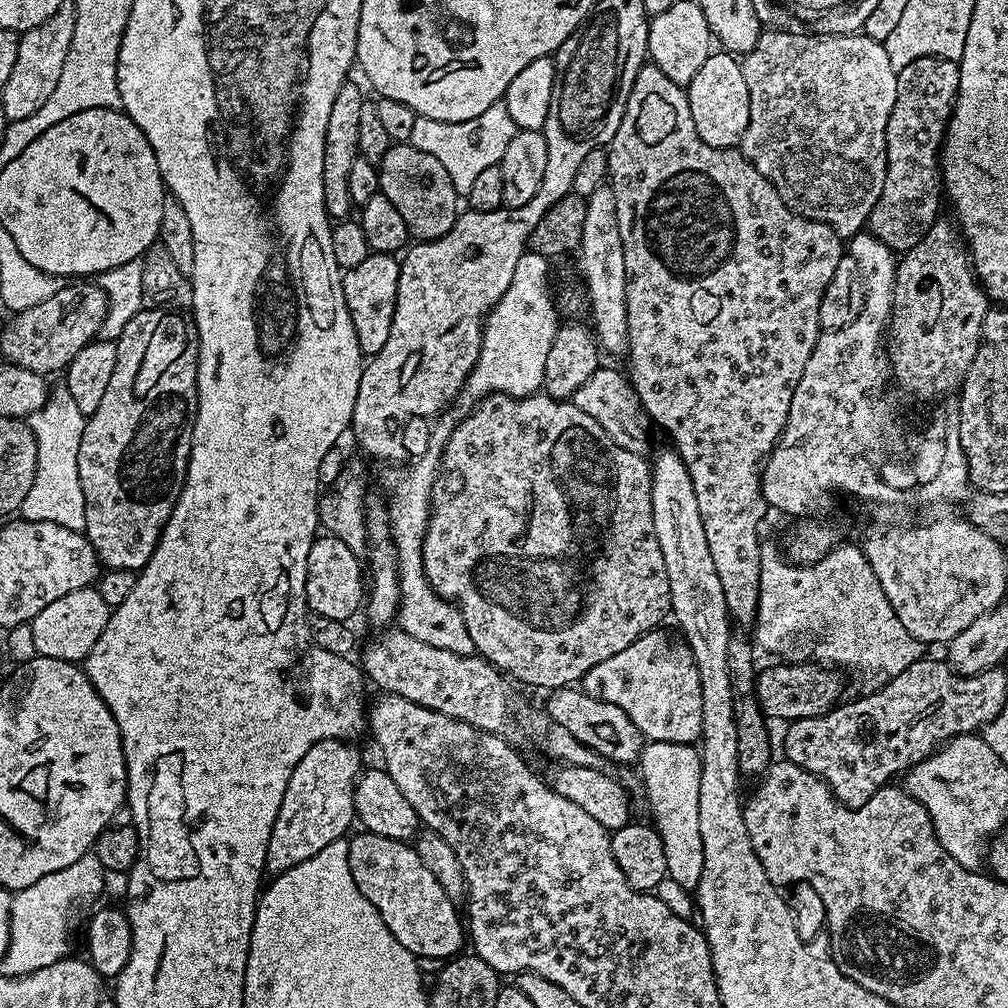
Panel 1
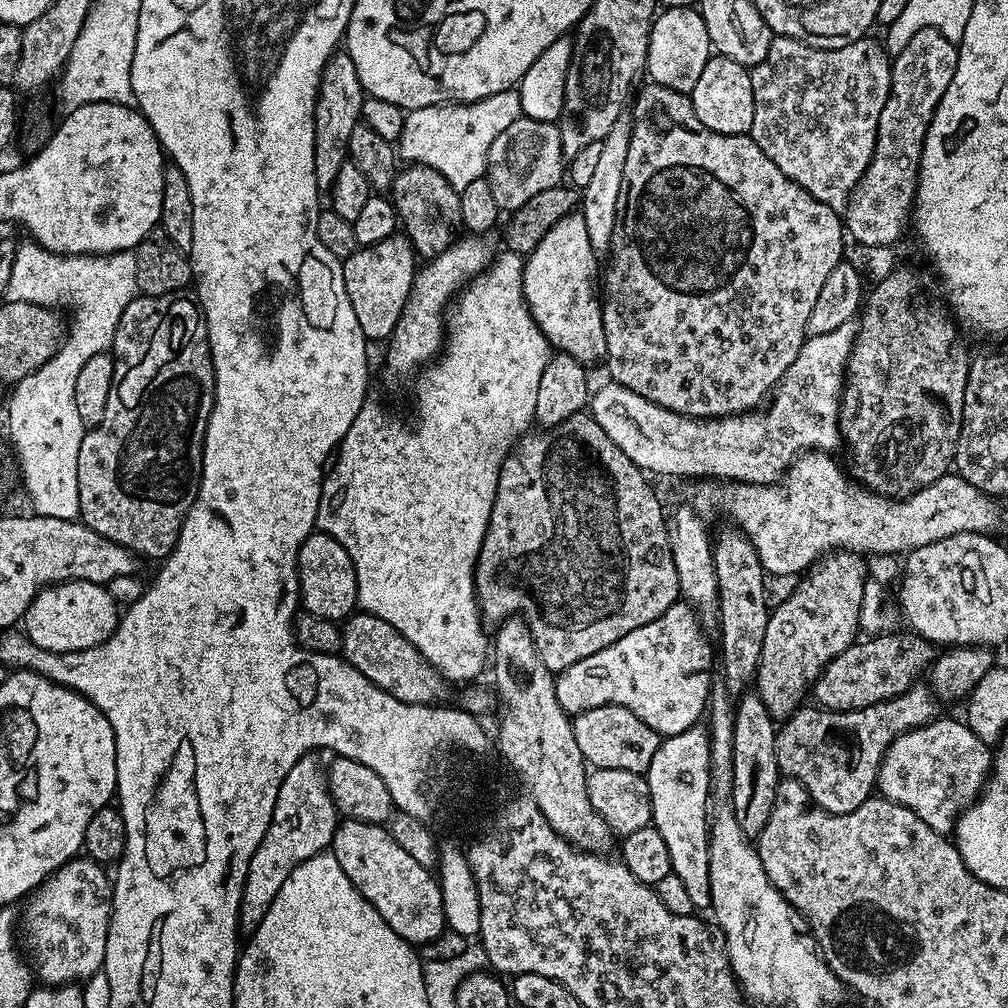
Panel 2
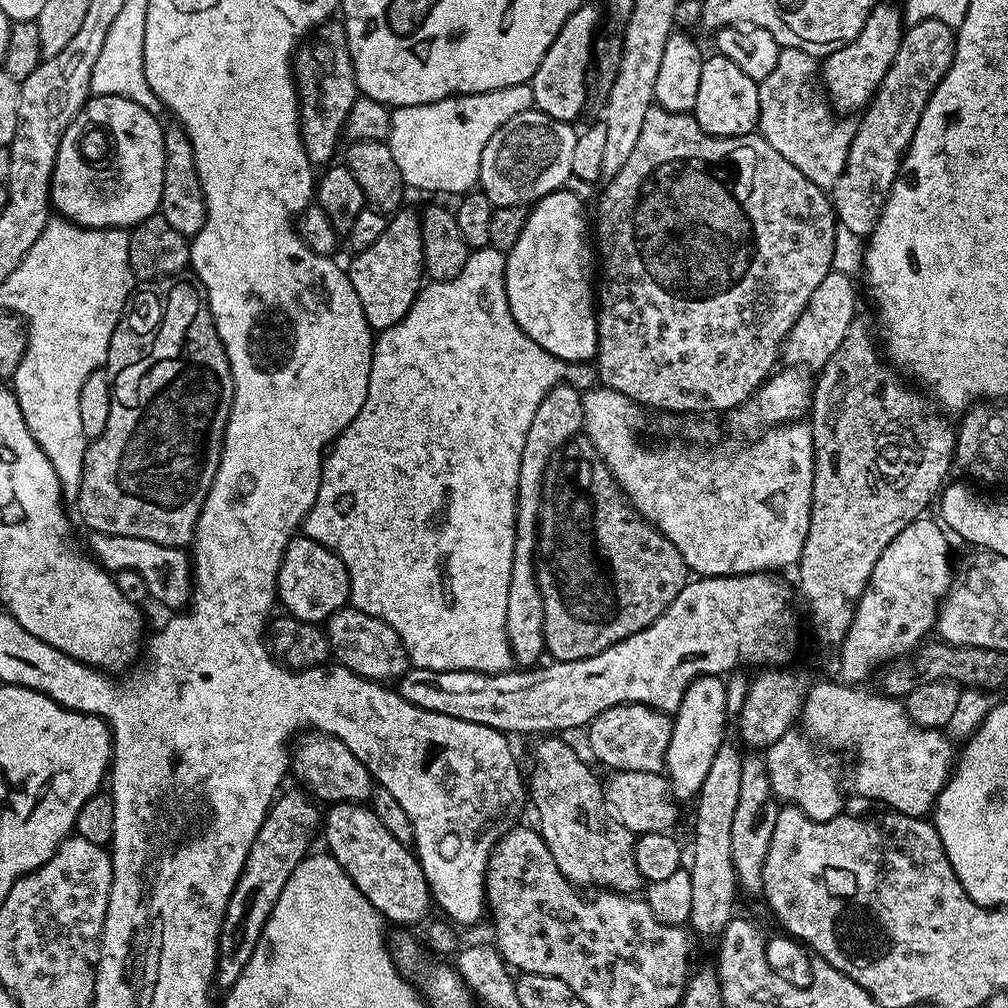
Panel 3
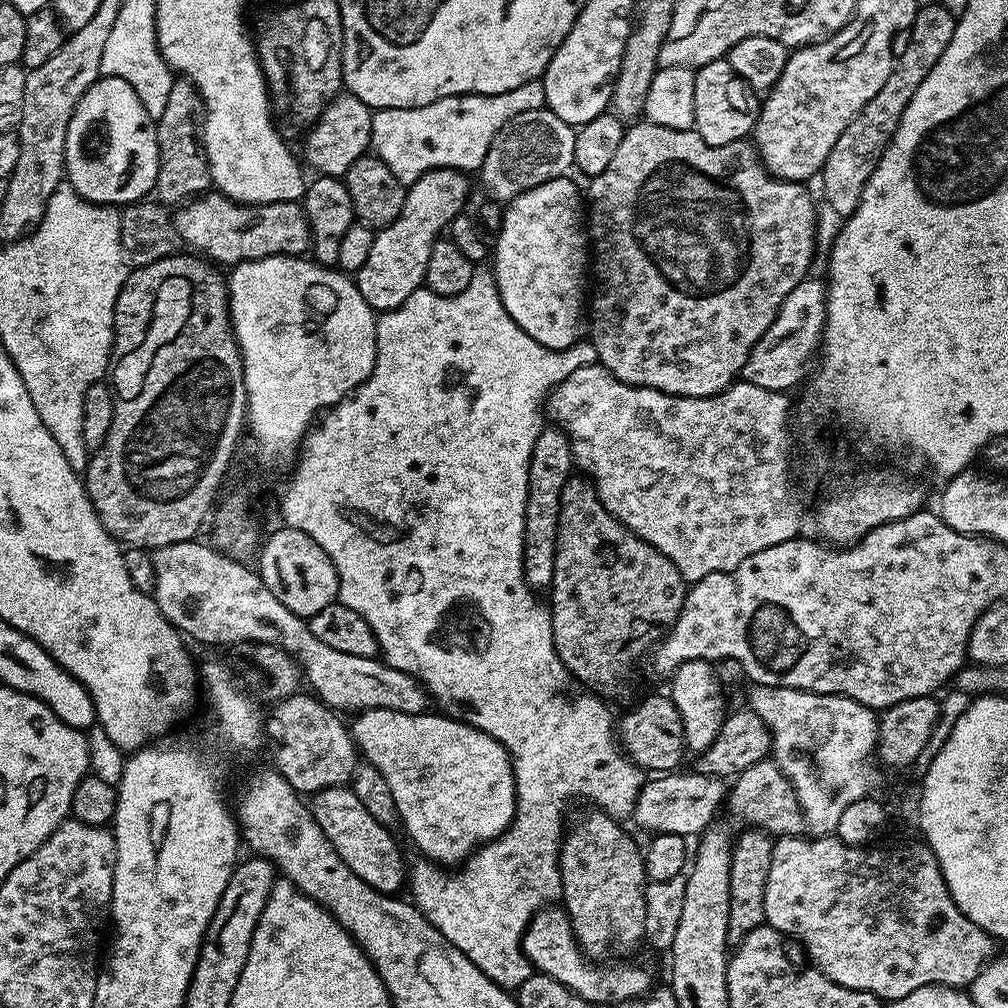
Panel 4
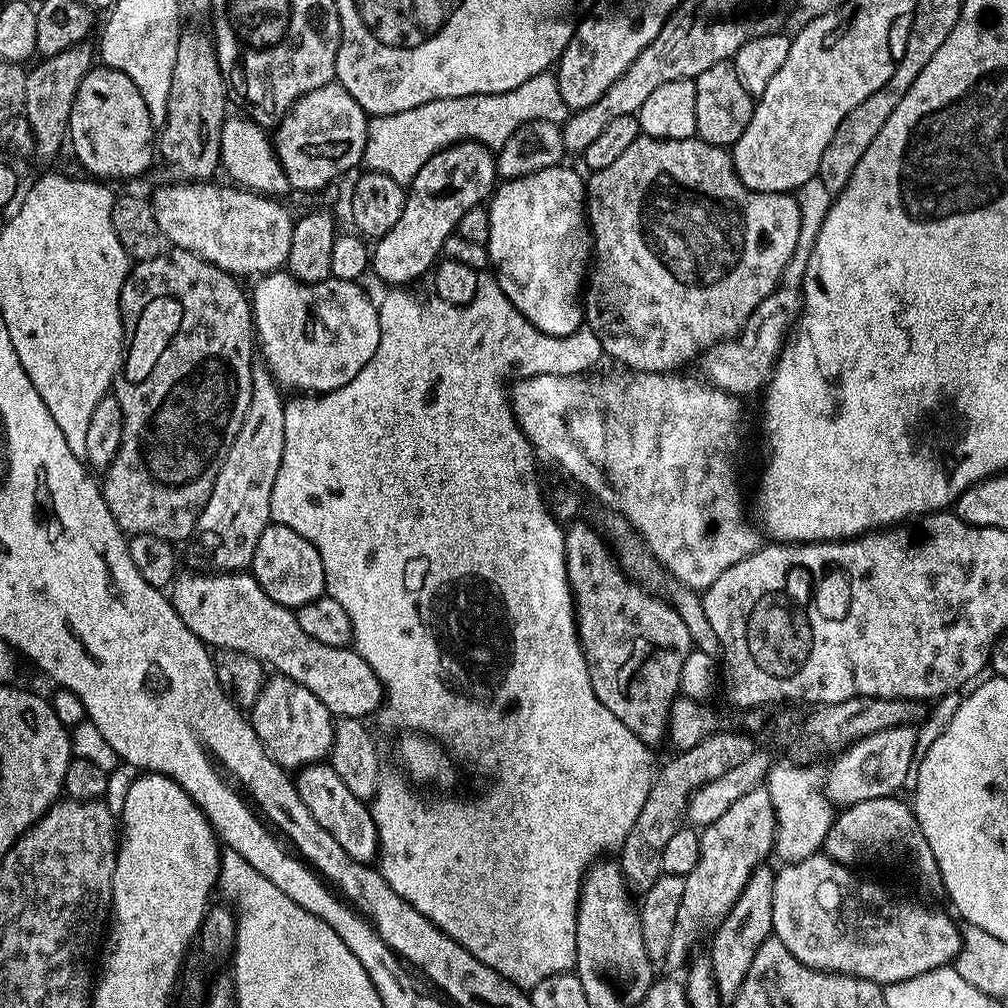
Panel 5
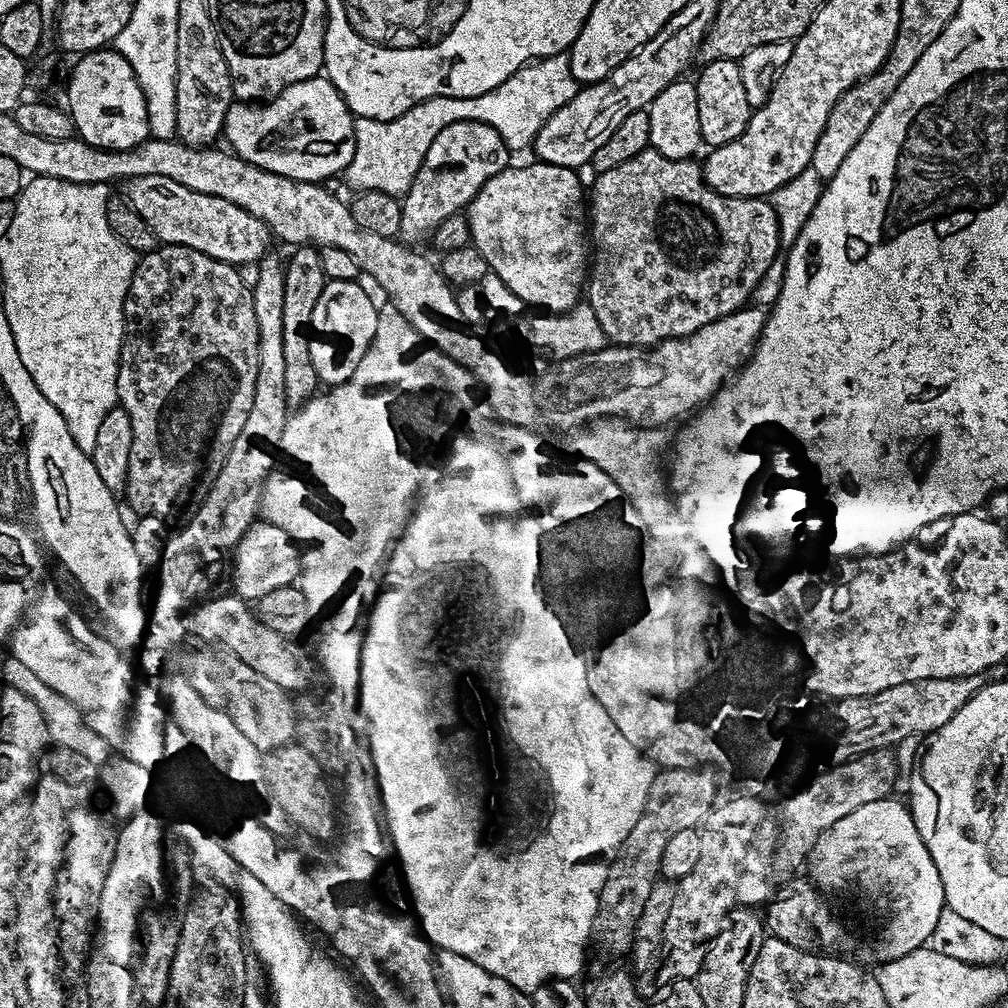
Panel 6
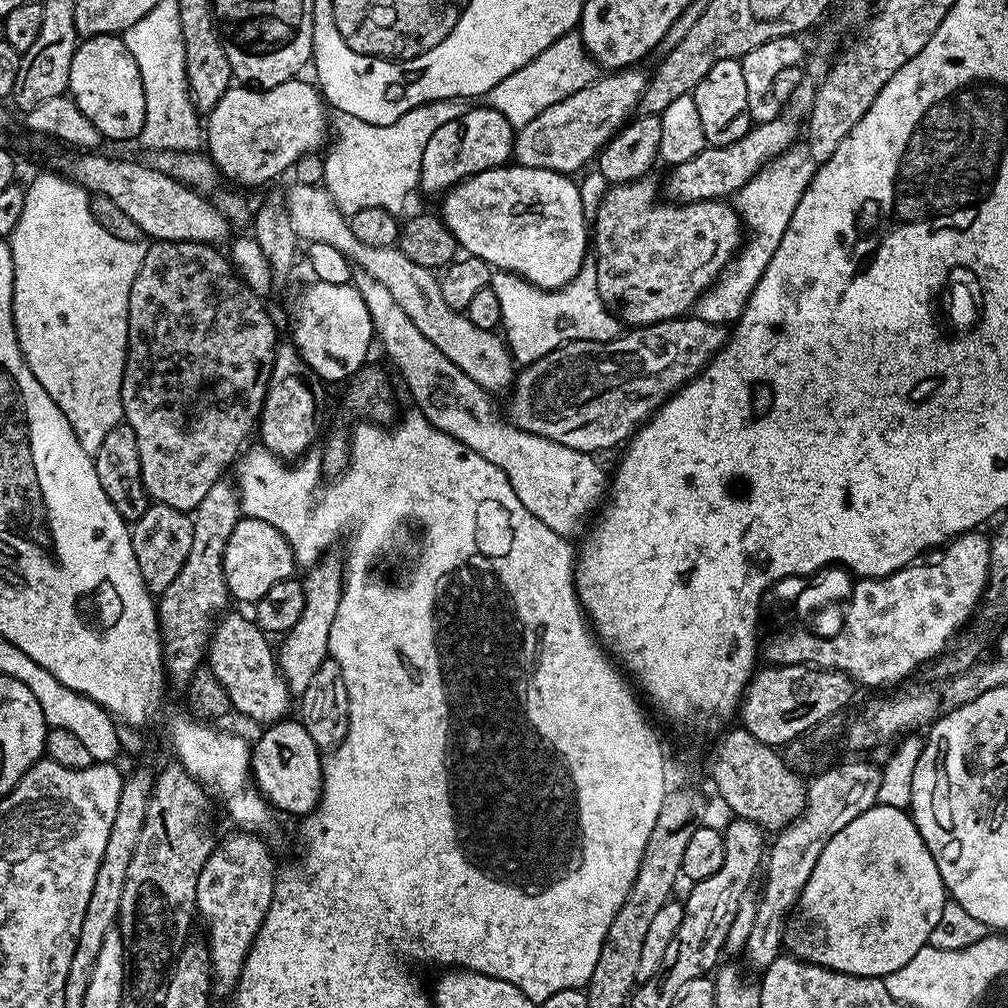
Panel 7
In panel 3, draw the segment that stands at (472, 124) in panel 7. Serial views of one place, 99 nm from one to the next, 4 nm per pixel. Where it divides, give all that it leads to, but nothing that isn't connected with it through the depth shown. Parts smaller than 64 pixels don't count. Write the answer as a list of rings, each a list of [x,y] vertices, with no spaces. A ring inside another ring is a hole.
[[[401,210],[395,213],[389,219],[386,230],[382,230],[378,242],[351,258],[353,260],[346,264],[346,271],[354,294],[358,294],[358,302],[362,302],[368,327],[383,330],[394,326],[416,301],[416,293],[420,291],[425,275],[420,212]]]

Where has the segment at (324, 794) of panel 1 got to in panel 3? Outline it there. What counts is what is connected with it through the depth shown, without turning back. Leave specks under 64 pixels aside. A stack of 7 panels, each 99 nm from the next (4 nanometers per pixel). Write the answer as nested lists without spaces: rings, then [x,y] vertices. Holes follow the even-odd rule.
[[[295,791],[288,792],[285,796],[277,795],[273,799],[272,806],[246,854],[242,874],[230,894],[216,951],[214,984],[217,989],[232,988],[234,982],[238,982],[242,970],[246,970],[246,962],[250,962],[250,954],[254,954],[254,946],[258,946],[258,938],[262,938],[262,930],[282,894],[282,886],[286,886],[294,870],[309,855],[311,848],[308,847],[321,831],[322,812],[321,809],[316,809],[317,801],[307,791]]]

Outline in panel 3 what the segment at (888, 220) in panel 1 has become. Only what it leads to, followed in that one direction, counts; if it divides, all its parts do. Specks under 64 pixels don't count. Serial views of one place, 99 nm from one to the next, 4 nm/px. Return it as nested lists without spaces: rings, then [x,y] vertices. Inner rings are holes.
[[[927,20],[911,25],[905,31],[898,54],[894,54],[894,62],[890,70],[886,70],[886,78],[882,78],[878,90],[863,109],[864,117],[859,118],[856,125],[845,168],[830,190],[837,221],[846,226],[846,230],[864,238],[876,225],[900,169],[900,161],[918,128],[918,118],[922,118],[930,94],[948,73],[955,53],[956,34],[946,22]]]

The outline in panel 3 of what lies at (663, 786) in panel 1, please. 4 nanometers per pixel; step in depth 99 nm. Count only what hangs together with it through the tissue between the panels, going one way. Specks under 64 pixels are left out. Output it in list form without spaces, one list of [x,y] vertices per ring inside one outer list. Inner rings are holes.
[[[699,676],[684,691],[679,710],[674,714],[670,744],[665,760],[666,778],[673,797],[679,801],[693,799],[700,791],[711,760],[718,754],[718,747],[726,739],[726,682],[720,676]]]

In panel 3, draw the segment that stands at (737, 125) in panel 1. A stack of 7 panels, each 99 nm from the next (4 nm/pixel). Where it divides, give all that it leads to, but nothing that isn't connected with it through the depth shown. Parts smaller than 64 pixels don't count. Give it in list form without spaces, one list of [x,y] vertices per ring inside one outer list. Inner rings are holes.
[[[719,54],[707,57],[702,66],[702,78],[698,78],[698,102],[694,109],[696,121],[711,136],[750,136],[760,123],[759,83],[752,80],[730,58]]]

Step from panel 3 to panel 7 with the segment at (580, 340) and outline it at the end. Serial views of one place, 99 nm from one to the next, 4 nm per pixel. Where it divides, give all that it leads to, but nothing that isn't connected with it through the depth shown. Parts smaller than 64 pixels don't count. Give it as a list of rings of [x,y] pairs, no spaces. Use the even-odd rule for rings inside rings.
[[[513,163],[511,166],[501,166],[499,168],[491,168],[485,172],[479,172],[473,176],[465,178],[460,184],[455,184],[453,188],[449,188],[444,200],[444,212],[442,211],[442,219],[446,222],[446,226],[454,234],[457,245],[467,255],[477,256],[491,264],[493,269],[501,272],[512,272],[516,276],[521,276],[524,280],[532,283],[534,288],[543,288],[551,290],[553,288],[564,288],[569,282],[576,279],[576,275],[580,273],[580,269],[585,267],[586,260],[584,255],[590,252],[590,220],[584,217],[584,200],[580,197],[580,188],[575,184],[571,175],[563,172],[555,172],[554,170],[546,170],[545,168],[526,168],[522,164]]]

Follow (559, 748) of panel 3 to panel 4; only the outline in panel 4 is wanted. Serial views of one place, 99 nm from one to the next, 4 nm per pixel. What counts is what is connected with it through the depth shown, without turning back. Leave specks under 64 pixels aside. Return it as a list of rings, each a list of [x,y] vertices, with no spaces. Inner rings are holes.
[[[588,811],[592,812],[567,829],[560,845],[560,891],[562,907],[568,914],[576,940],[589,957],[600,958],[596,956],[608,956],[615,948],[632,948],[645,939],[646,890],[650,881],[644,869],[641,845],[636,845],[635,838],[620,825],[623,823],[607,811]]]

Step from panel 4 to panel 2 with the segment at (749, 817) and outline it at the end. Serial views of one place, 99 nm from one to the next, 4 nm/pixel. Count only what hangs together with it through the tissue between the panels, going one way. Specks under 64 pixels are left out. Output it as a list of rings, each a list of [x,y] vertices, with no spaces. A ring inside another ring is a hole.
[[[917,682],[901,696],[878,702],[876,705],[855,709],[853,712],[830,712],[819,706],[801,707],[779,725],[776,734],[778,766],[785,777],[803,782],[813,804],[824,812],[837,816],[858,810],[873,795],[880,779],[880,764],[884,755],[903,732],[921,728],[923,724],[937,719],[938,701],[927,683]]]

